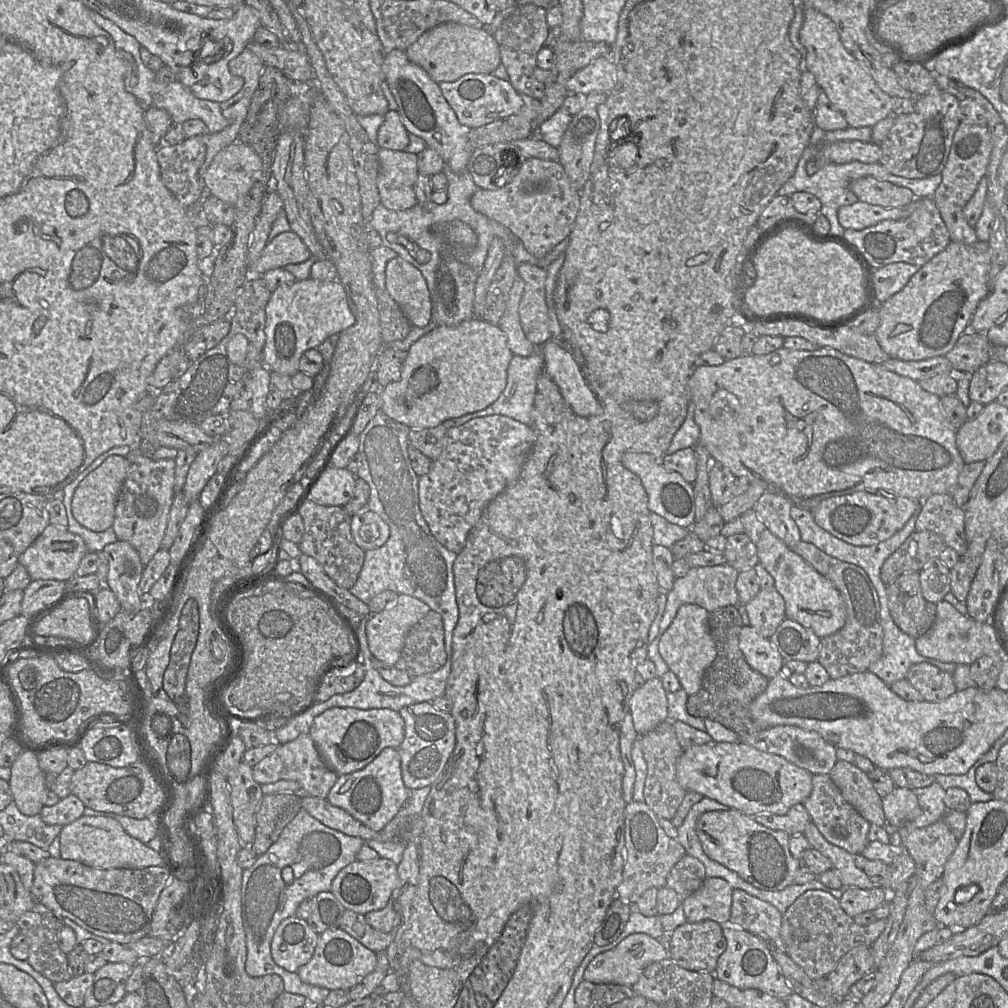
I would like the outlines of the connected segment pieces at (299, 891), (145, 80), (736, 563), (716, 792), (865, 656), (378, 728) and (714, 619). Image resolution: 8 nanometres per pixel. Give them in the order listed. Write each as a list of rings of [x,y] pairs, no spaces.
[[[301,808],[278,840],[255,863],[243,870],[241,884],[242,921],[246,937],[245,970],[251,977],[275,974],[282,978],[284,991],[304,996],[310,1006],[323,1004],[330,990],[302,982],[296,972],[278,966],[271,954],[271,942],[279,924],[294,916],[299,904],[308,897],[329,891],[335,876],[356,860],[365,843],[360,837],[332,829]]]
[[[91,10],[91,17],[100,28],[108,32],[113,38],[117,56],[126,64],[125,89],[131,93],[144,108],[155,107],[165,110],[170,115],[172,122],[183,123],[189,119],[200,119],[205,123],[209,133],[220,132],[229,125],[228,120],[221,112],[219,103],[197,98],[191,90],[182,83],[158,82],[155,72],[149,69],[141,59],[141,44],[137,39],[124,32],[113,21],[93,10]]]
[[[745,532],[727,537],[724,555],[726,563],[739,572],[754,569],[759,562],[756,545]]]
[[[716,742],[685,749],[676,766],[676,777],[687,792],[697,792],[743,814],[784,815],[795,804],[803,803],[812,791],[813,774],[782,756],[762,752],[746,743]]]
[[[800,541],[790,549],[830,580],[846,605],[844,626],[836,633],[820,639],[817,662],[825,668],[831,679],[868,671],[869,666],[879,660],[883,653],[880,602],[869,576],[861,567],[834,558],[812,543]]]
[[[333,707],[315,717],[309,734],[326,765],[343,775],[364,768],[386,747],[398,748],[404,740],[405,723],[392,709]]]
[[[734,605],[709,612],[708,624],[716,646],[716,657],[704,673],[701,688],[688,697],[687,712],[694,717],[710,719],[722,724],[735,732],[741,740],[761,730],[752,719],[749,706],[753,699],[766,689],[769,679],[747,663],[739,648],[739,633],[743,622]]]

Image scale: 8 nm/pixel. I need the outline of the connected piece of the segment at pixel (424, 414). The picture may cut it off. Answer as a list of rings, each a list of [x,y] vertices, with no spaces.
[[[473,317],[455,326],[437,326],[411,345],[403,361],[399,380],[382,387],[379,392],[381,410],[410,429],[435,427],[448,419],[483,410],[503,392],[512,357],[506,334],[498,326],[482,319]]]

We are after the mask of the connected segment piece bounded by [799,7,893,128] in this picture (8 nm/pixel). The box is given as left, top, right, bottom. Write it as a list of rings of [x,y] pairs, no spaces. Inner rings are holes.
[[[803,7],[799,39],[806,49],[805,70],[814,75],[822,91],[850,127],[873,127],[892,115],[892,97],[878,87],[865,68],[845,49],[831,19],[811,7]]]

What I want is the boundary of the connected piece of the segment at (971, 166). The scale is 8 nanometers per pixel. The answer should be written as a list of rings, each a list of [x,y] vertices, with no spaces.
[[[960,122],[954,134],[942,180],[932,200],[940,212],[952,242],[973,245],[978,242],[976,232],[966,221],[963,209],[984,177],[991,153],[991,137],[986,126]]]

